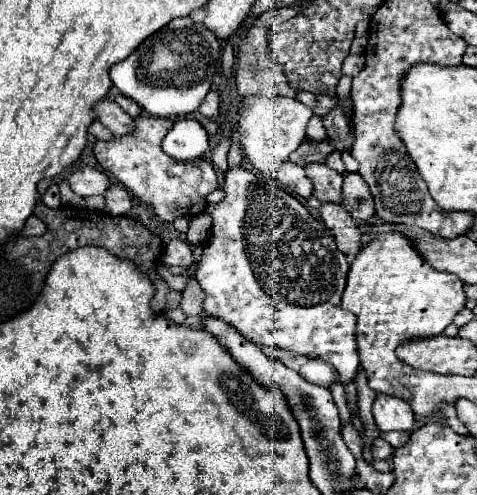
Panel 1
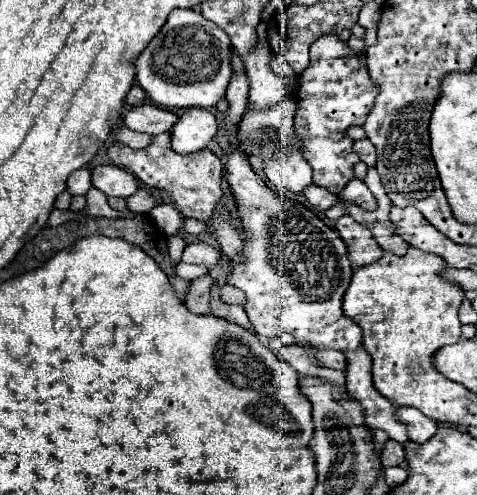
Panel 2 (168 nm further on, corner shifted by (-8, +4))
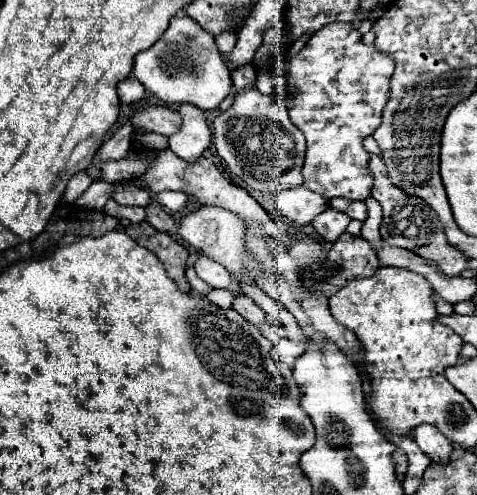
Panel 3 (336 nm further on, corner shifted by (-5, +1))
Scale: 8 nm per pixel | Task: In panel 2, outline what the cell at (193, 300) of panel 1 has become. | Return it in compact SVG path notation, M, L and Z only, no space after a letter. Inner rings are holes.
M222 285L222 287L218 289L218 297L220 297L220 301L224 301L224 303L238 303L238 305L244 303L244 293L232 289L230 285Z

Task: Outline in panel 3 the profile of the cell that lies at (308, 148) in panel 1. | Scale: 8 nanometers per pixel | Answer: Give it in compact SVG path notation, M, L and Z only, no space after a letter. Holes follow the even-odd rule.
M331 22L331 24L325 24L321 30L317 30L311 40L305 44L305 48L301 52L297 52L295 56L291 58L283 58L283 70L285 70L285 78L287 78L287 96L285 96L285 106L289 108L289 114L291 114L291 120L293 124L305 134L307 138L307 156L305 156L305 164L303 164L303 178L305 178L305 186L321 196L325 196L327 200L331 198L349 198L349 200L367 200L371 196L371 186L373 186L373 174L369 172L369 158L371 154L363 148L363 138L367 136L373 136L373 132L381 126L381 114L383 114L383 108L389 100L389 80L393 76L393 70L395 70L395 60L383 52L379 52L373 44L363 44L361 42L361 32L357 30L357 26L349 24L349 22Z

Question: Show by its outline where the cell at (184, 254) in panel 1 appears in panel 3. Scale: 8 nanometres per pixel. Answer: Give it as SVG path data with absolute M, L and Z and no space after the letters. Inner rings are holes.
M199 256L197 264L195 264L195 272L211 288L227 288L231 284L229 272L225 272L225 268L221 268L221 264L213 264L213 260L209 260L207 256Z

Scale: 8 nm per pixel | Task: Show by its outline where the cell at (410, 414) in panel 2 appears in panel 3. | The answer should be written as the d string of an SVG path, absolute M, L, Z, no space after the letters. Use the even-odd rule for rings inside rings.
M423 424L421 428L413 430L413 438L415 438L417 446L421 448L421 452L431 458L431 462L435 462L435 464L449 462L451 452L453 452L453 444L449 440L445 440L441 434L437 434L437 430Z

